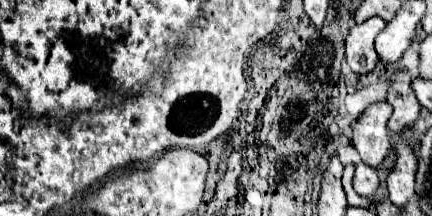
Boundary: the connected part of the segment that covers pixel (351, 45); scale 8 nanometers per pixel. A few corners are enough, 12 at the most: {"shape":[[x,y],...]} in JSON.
{"shape":[[371,16],[353,24],[345,60],[355,74],[377,64],[375,36],[385,20]]}

